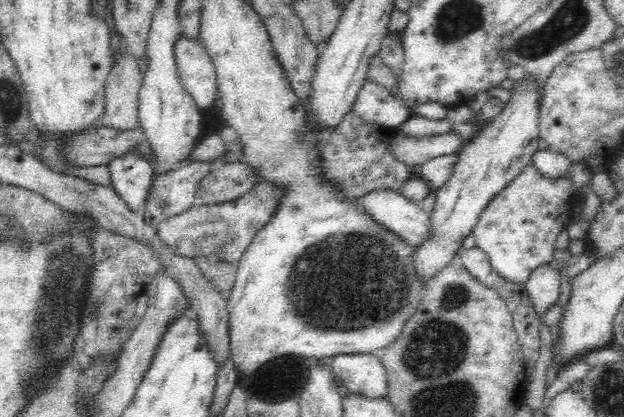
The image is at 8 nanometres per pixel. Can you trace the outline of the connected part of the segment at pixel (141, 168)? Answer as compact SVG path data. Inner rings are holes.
M132 150L123 156L115 157L108 167L110 186L118 192L122 201L126 202L126 208L132 212L141 211L152 184L152 164L146 160L144 154Z

